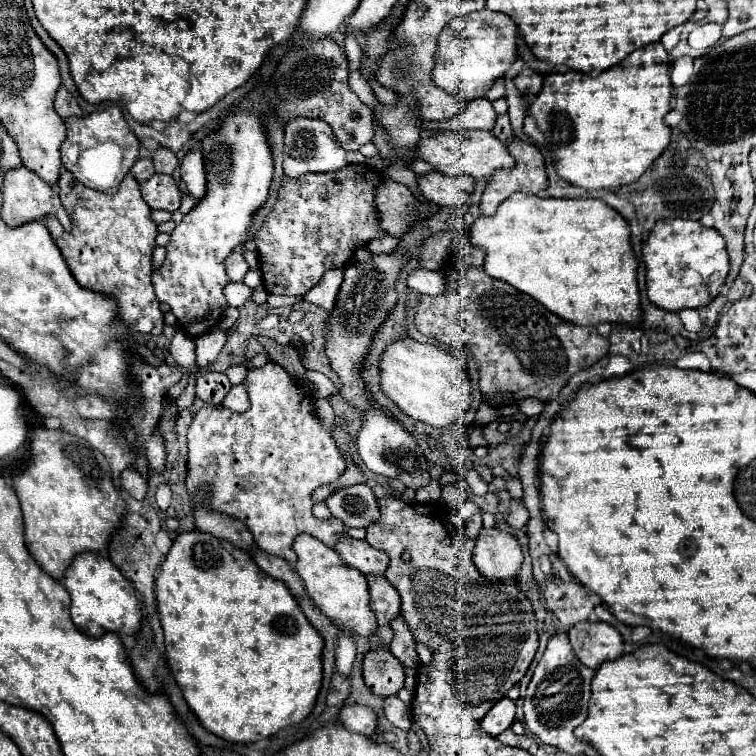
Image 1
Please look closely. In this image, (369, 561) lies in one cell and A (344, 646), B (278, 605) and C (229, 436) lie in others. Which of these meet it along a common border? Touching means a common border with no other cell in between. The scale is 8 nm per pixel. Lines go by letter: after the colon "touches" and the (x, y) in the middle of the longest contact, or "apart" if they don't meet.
A: apart
B: apart
C: touches (338, 537)

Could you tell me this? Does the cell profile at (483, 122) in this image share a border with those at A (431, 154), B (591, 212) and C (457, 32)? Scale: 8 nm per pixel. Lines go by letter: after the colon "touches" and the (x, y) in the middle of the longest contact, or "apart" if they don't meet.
A: touches (464, 129)
B: apart
C: touches (472, 101)

